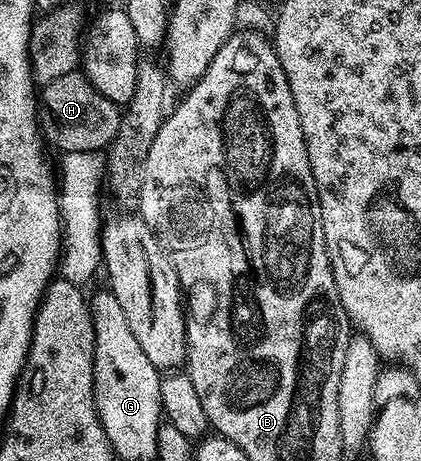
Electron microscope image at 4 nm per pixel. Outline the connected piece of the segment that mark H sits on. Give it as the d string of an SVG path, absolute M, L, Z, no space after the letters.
M78 69L42 86L38 98L38 127L44 142L51 143L62 154L102 152L118 135L121 112L120 106L108 95L99 93L84 72Z

